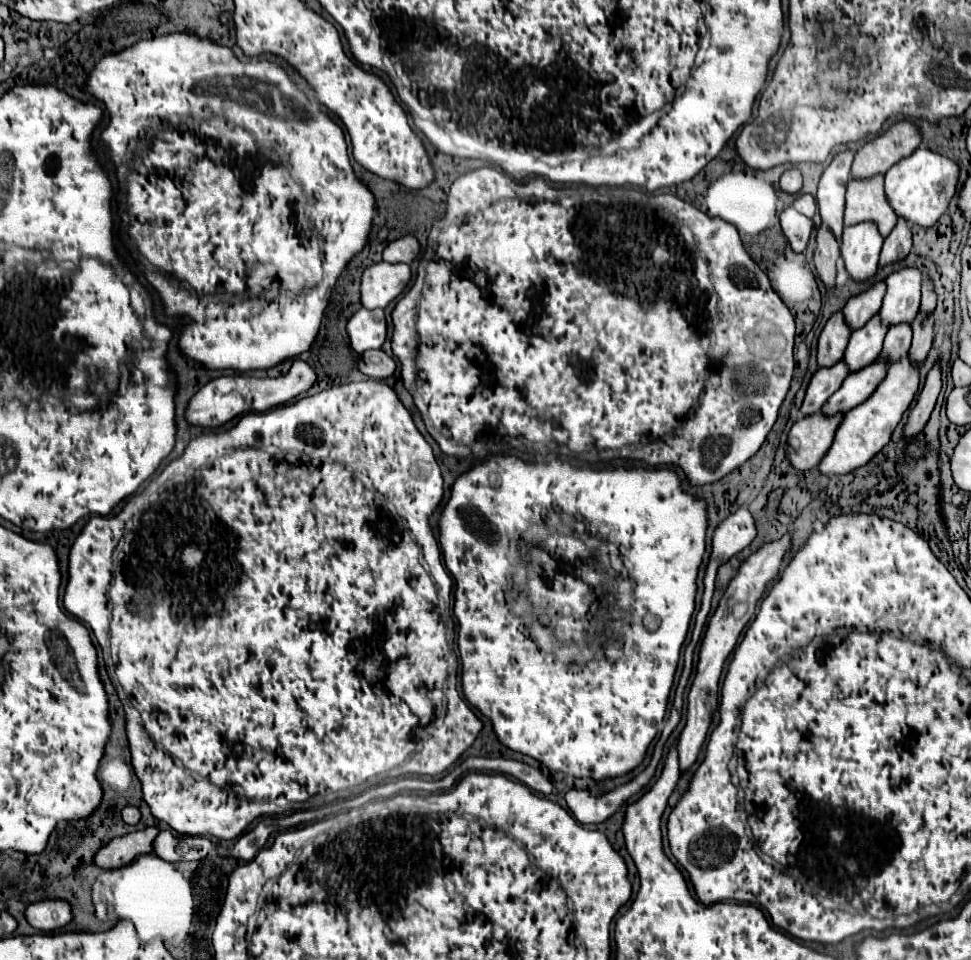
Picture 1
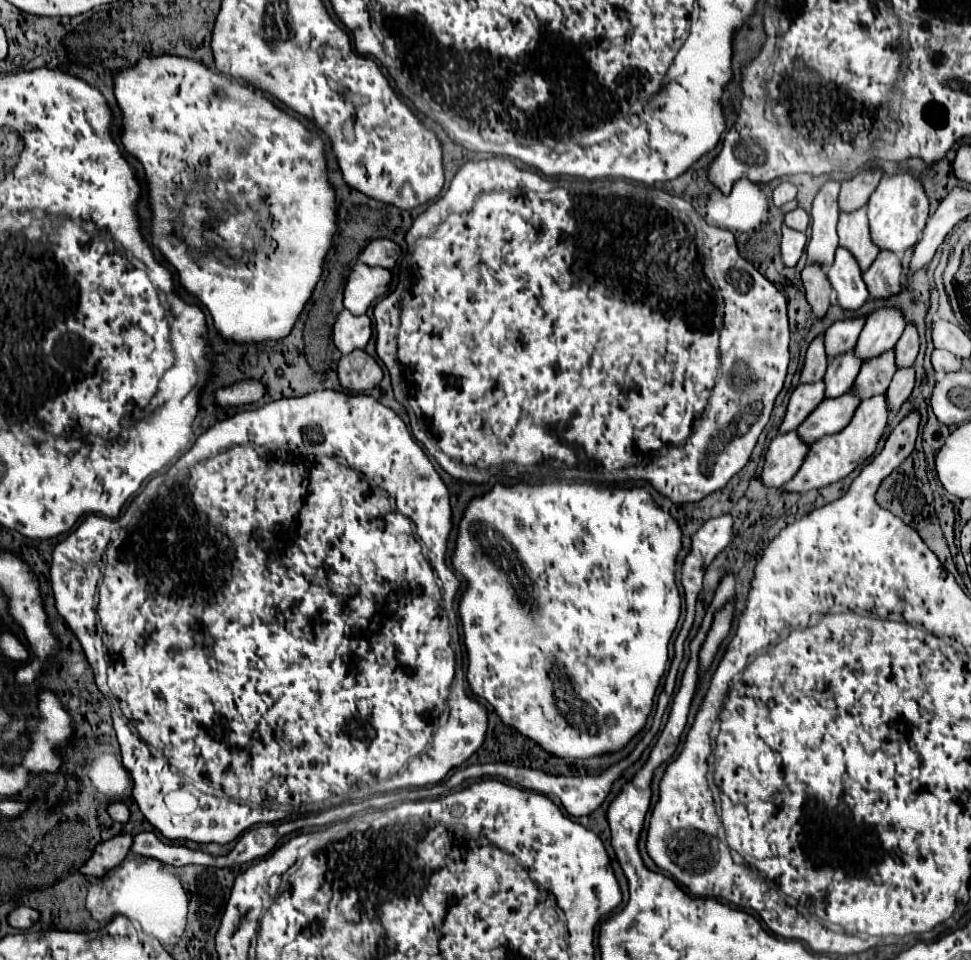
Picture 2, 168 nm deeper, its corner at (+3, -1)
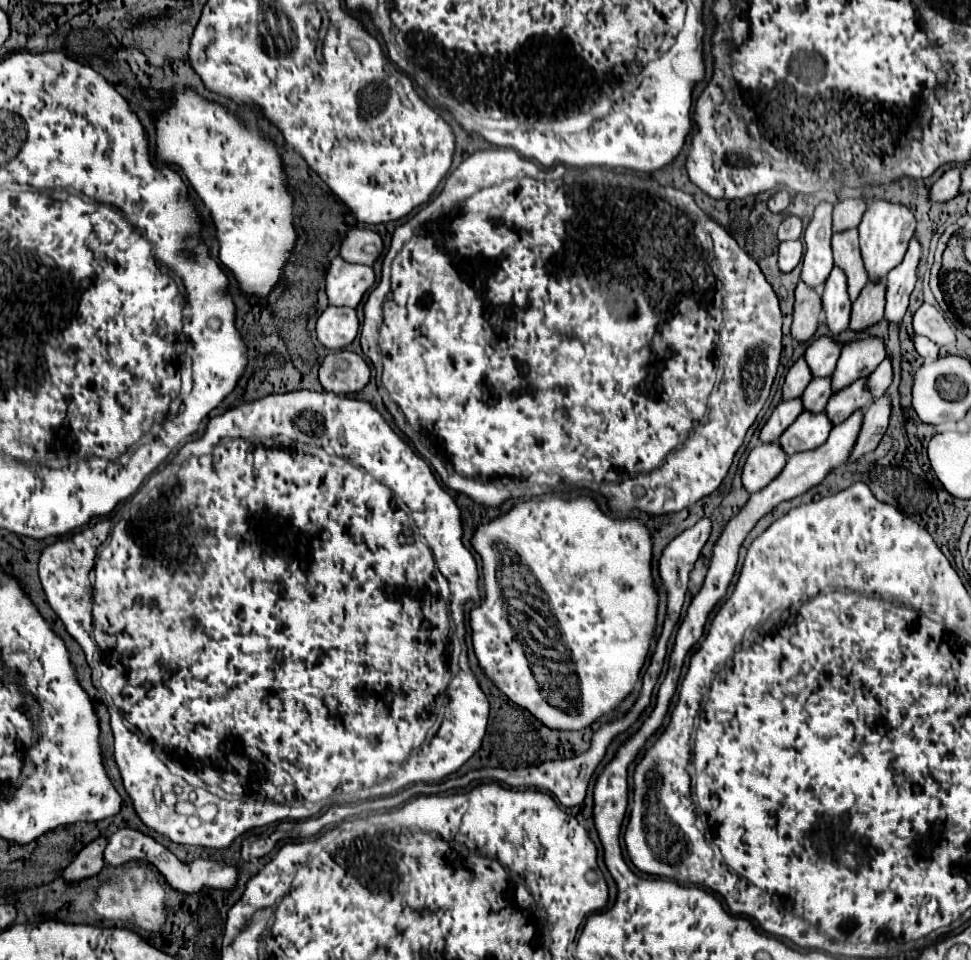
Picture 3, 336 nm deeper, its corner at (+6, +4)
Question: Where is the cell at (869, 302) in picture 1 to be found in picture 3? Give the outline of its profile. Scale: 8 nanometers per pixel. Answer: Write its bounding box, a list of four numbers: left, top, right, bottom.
[805,338,841,378]

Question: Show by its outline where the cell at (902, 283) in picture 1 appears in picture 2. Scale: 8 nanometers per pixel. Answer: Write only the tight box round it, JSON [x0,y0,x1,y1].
[856,307,906,359]

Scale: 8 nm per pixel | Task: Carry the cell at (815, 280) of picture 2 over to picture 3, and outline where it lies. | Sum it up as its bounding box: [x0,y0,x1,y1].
[791,282,821,342]

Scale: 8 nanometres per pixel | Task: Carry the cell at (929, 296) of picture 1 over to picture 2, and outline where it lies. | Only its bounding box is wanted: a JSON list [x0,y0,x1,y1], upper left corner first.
[896,323,920,367]

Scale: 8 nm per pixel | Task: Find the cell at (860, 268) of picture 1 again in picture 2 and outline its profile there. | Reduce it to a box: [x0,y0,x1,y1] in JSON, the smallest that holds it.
[828,249,868,309]

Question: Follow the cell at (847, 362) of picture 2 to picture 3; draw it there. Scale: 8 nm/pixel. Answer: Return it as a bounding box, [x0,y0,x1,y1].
[801,378,831,412]

